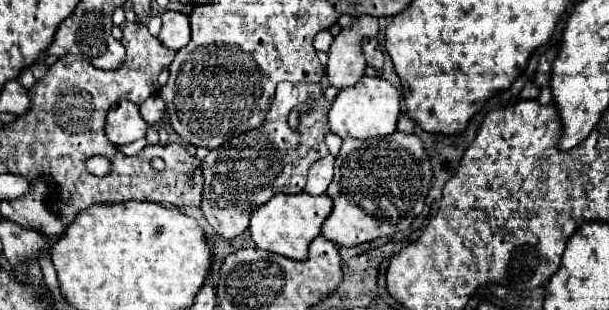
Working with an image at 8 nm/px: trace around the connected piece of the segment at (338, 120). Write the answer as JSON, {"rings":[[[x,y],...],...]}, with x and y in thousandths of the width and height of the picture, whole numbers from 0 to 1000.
{"rings":[[[593,248],[576,281],[567,281],[550,313],[544,358],[540,358],[540,403],[550,435],[560,448],[580,442],[580,448],[606,448],[606,442],[629,442],[639,429],[649,429],[652,416],[652,377],[658,358],[655,339],[655,294],[632,261],[629,248]]]}

